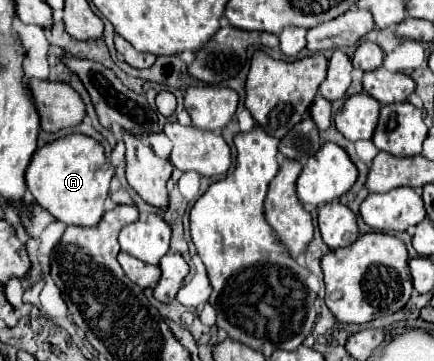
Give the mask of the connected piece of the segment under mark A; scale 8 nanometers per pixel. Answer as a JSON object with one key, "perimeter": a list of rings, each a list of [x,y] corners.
{"perimeter":[[[71,133],[37,149],[27,165],[25,183],[37,203],[55,219],[67,225],[97,225],[103,217],[103,201],[109,195],[109,181],[115,175],[103,147],[93,137]]]}

